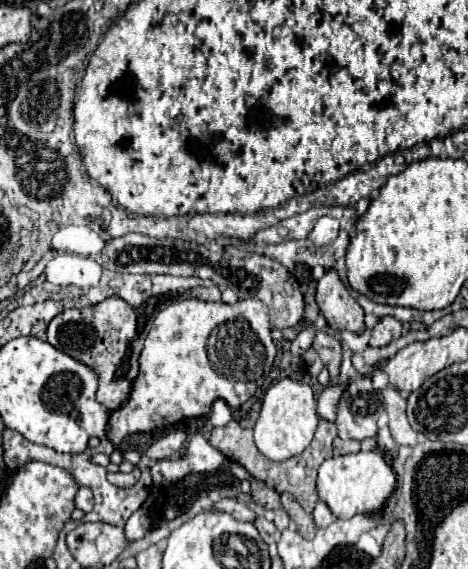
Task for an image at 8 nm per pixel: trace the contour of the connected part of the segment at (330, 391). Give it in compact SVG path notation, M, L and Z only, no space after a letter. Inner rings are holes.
M340 382L340 384L332 384L332 386L326 386L324 392L318 396L318 416L320 418L326 418L330 422L334 422L336 418L336 404L342 396L342 392L346 390L346 382Z

